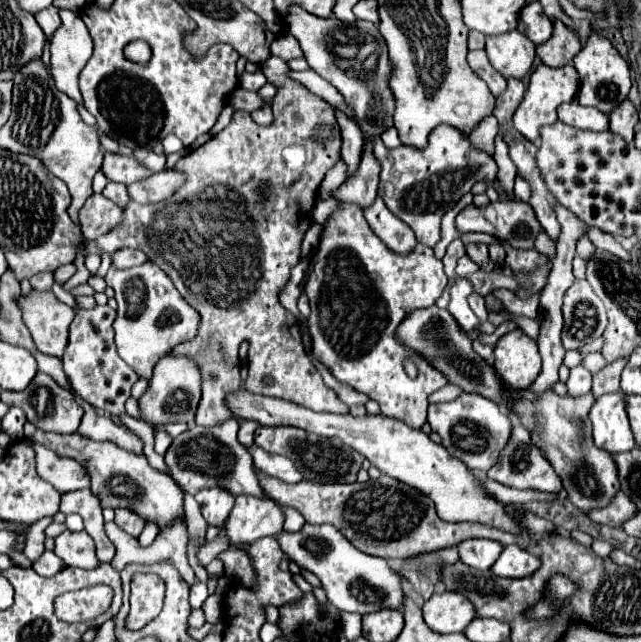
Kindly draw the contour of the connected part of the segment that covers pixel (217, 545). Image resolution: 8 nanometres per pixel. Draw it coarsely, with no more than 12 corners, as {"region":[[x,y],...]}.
{"region":[[224,525],[214,541],[208,541],[198,549],[198,559],[208,565],[218,553],[228,549]]}

